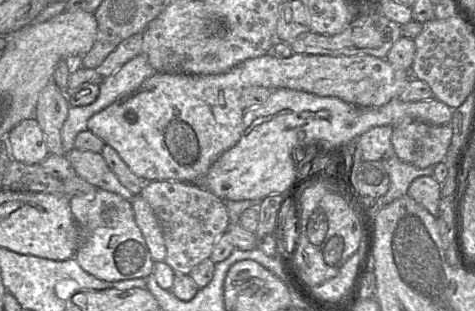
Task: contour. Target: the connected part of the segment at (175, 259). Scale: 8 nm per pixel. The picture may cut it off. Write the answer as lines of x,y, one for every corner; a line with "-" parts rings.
157,180
144,183
140,196
149,203
161,224
167,249
164,261
175,273
189,274
202,261
210,258
216,241
228,228
225,201
205,187

